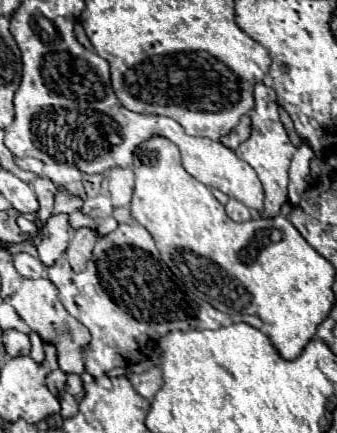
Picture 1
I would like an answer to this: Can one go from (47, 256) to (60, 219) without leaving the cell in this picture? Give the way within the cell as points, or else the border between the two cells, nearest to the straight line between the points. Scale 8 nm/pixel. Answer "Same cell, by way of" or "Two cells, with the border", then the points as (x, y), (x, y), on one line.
Same cell, by way of (58, 238)

